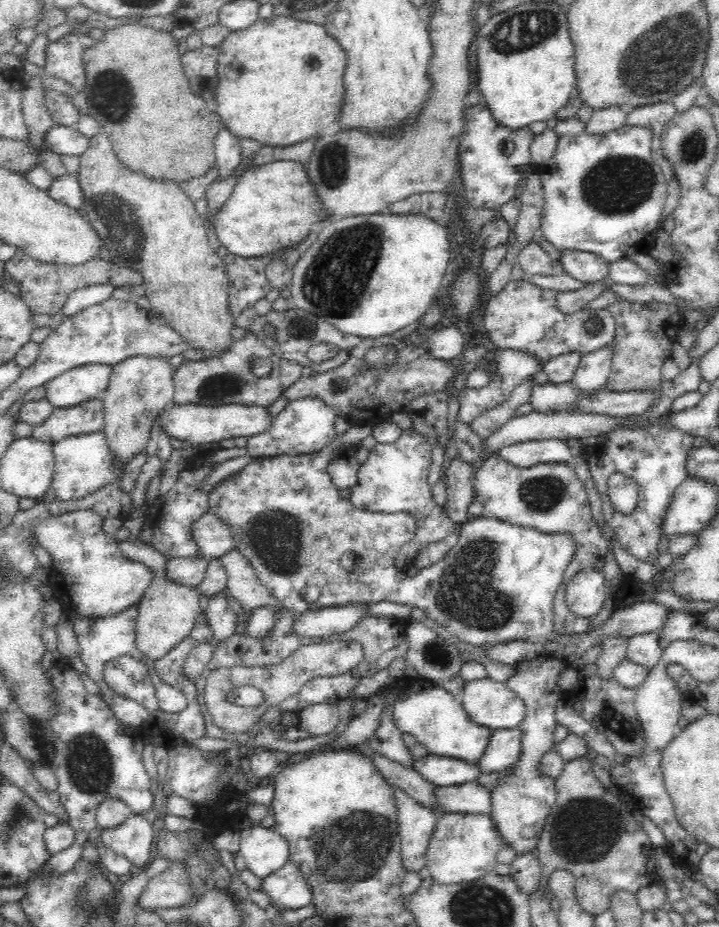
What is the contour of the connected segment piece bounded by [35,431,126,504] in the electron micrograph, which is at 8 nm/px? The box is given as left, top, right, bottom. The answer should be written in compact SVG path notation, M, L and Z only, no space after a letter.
M103 431L72 435L53 444L54 474L50 488L36 498L36 503L80 500L89 497L95 490L110 483L120 482L126 464L115 460Z

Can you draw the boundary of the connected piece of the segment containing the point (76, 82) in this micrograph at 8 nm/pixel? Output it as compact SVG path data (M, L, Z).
M83 32L64 35L45 47L44 66L40 73L56 76L66 81L76 90L84 90L86 76L82 52L92 46L95 40Z

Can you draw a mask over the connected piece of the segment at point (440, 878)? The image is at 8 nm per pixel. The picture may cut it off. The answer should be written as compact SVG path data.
M446 813L439 816L427 848L429 876L442 885L474 882L495 870L500 844L503 841L495 822L486 814Z

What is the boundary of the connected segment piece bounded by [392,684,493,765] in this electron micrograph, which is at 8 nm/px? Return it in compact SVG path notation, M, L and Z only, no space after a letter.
M436 684L431 688L424 687L416 694L412 691L402 700L395 699L392 704L392 715L400 732L414 736L418 742L426 746L430 754L456 758L474 765L480 761L493 732L493 729L472 722L460 700Z

